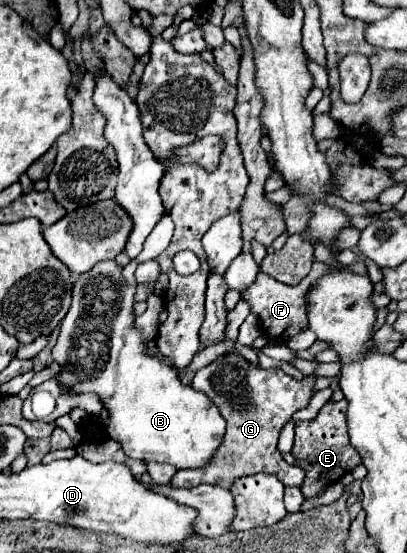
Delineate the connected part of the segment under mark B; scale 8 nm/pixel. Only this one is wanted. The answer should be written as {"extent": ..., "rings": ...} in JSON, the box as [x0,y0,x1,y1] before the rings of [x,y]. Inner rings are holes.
{"extent":[52,260,226,468],"rings":[[[116,260],[98,262],[88,274],[78,276],[72,288],[70,310],[64,316],[62,332],[56,346],[52,348],[52,358],[60,364],[58,384],[64,386],[68,392],[96,394],[100,398],[104,410],[108,410],[108,420],[104,424],[106,434],[116,440],[130,458],[144,462],[166,462],[176,468],[200,468],[208,464],[212,454],[218,450],[226,432],[226,420],[220,416],[218,408],[208,400],[206,394],[196,392],[192,386],[184,386],[180,382],[180,376],[168,362],[148,352],[148,342],[134,324],[134,294],[136,286],[126,284],[122,276],[122,266],[118,266]],[[94,304],[104,304],[104,312],[98,312],[94,324],[90,324],[92,328],[88,328],[86,318],[90,316]],[[80,346],[88,348],[88,356],[82,362],[76,358],[76,350]]]}

